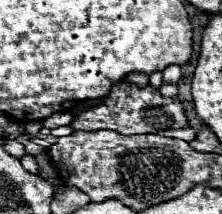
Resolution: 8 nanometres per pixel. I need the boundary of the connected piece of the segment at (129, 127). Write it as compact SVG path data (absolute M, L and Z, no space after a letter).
M125 81L119 83L119 87L111 89L111 95L107 95L99 105L95 107L87 107L87 111L79 113L71 127L81 131L97 131L97 129L115 129L123 135L133 135L133 133L155 133L155 135L163 135L163 137L175 137L175 139L183 139L183 141L193 141L195 139L195 131L189 127L187 117L183 113L183 107L177 99L171 99L171 103L165 105L155 105L155 107L145 107L141 109L141 101L151 101L151 97L163 97L159 91L155 91L153 87L135 87L135 85L127 85Z

